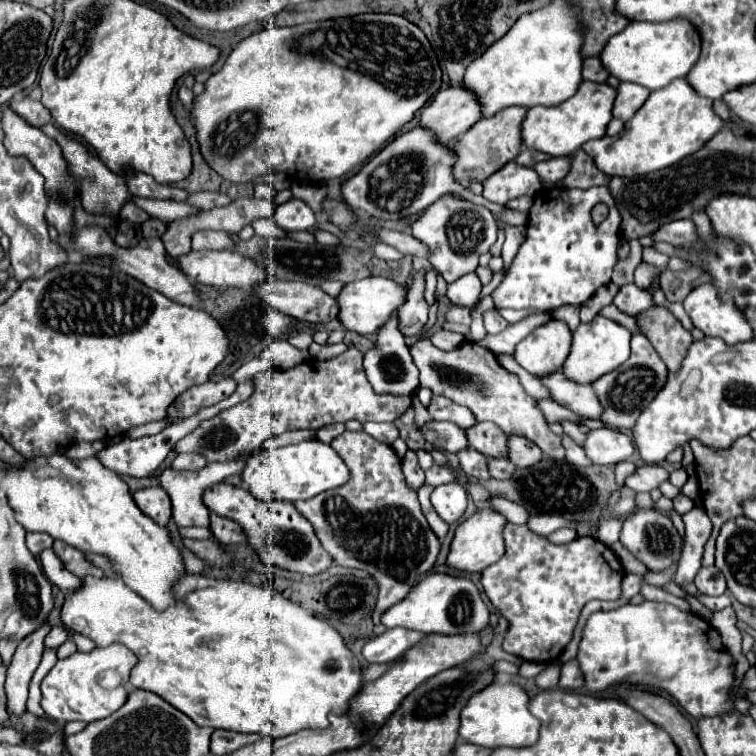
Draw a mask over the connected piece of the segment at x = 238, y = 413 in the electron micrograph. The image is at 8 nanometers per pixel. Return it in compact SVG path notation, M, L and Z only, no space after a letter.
M347 348L331 360L307 360L289 370L267 370L255 376L255 392L245 402L223 410L221 414L201 422L193 432L173 446L175 454L197 452L207 462L229 462L237 456L249 456L261 450L263 442L289 430L319 430L323 426L347 420L359 422L393 422L411 406L411 396L375 394L365 370L363 354Z

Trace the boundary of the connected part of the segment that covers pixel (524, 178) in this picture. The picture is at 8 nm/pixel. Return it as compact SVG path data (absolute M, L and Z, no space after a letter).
M515 162L505 164L483 182L485 200L495 204L505 204L517 196L535 196L539 190L541 182L537 172L533 168L517 166Z

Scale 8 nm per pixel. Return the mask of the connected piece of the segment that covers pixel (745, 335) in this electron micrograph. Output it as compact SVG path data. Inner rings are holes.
M701 284L683 302L693 326L705 336L715 336L727 344L753 338L753 328L733 302L721 302L713 284Z

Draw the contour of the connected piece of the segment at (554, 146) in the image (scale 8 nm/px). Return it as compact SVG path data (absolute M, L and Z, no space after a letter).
M589 80L581 82L577 94L553 108L529 108L527 118L523 122L523 146L535 148L539 152L551 156L567 156L579 150L585 142L603 138L607 124L613 118L613 100L617 90L609 84L593 84Z

